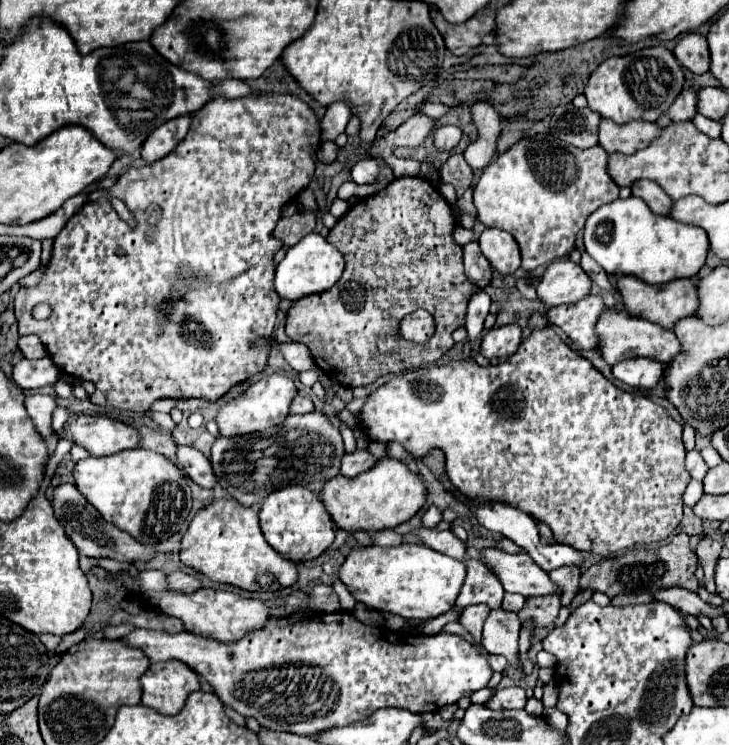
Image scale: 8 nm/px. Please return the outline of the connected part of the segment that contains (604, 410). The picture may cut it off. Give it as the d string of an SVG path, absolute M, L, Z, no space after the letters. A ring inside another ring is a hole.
M552 327L534 331L514 355L510 355L506 361L480 367L474 359L470 361L452 361L442 367L428 367L418 369L412 373L406 373L402 377L394 377L380 389L376 389L362 413L358 415L362 421L362 427L368 431L372 441L382 443L404 443L406 451L414 455L416 459L422 459L430 449L442 449L446 455L446 473L454 487L466 495L466 497L490 497L504 503L510 503L518 507L520 511L536 517L538 521L546 523L552 529L552 535L558 543L570 545L578 551L588 551L600 557L610 557L612 553L620 549L632 549L634 545L642 543L654 543L664 541L682 521L682 495L686 491L686 485L690 483L690 475L684 469L684 445L682 445L682 425L678 425L664 407L656 405L648 397L640 393L630 393L624 389L618 389L614 383L610 383L588 359L584 359L578 351L568 347Z

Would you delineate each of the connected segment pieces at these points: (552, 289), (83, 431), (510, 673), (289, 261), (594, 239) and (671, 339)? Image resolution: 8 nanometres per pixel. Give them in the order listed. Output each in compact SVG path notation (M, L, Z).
M558 259L546 267L536 291L538 299L546 307L556 307L584 299L590 293L590 287L592 281L578 263L570 259Z
M78 417L60 437L82 445L90 455L114 455L118 451L134 449L140 443L140 433L116 419L108 417Z
M494 609L482 631L482 647L488 653L498 653L508 659L506 669L502 675L520 681L524 679L524 673L518 663L518 637L520 637L520 619L516 613L506 613L504 609Z
M310 233L300 243L290 247L286 257L278 263L274 285L282 299L298 301L306 295L328 291L340 279L342 271L344 271L344 257L338 253L338 249L330 245L322 235Z
M628 197L602 205L588 217L584 249L604 267L606 273L632 275L646 283L660 285L672 279L696 277L706 263L710 243L706 233L696 225L656 215L642 199Z
M606 309L606 313L602 313L602 317L598 317L596 333L602 335L602 345L598 345L598 351L602 353L602 359L608 365L614 365L614 363L618 363L622 359L630 359L630 357L648 357L648 359L656 359L660 363L670 363L680 353L680 341L670 329L662 329L660 325L654 325L646 319L632 317L626 311Z

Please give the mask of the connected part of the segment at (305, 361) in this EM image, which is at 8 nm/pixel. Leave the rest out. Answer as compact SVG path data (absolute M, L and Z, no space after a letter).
M273 339L268 343L269 346L278 347L280 351L282 351L282 355L284 355L284 359L290 363L290 367L294 369L294 371L308 371L308 369L312 369L314 367L314 359L312 359L312 355L310 355L310 351L304 347L304 345L300 345L300 343L277 343Z

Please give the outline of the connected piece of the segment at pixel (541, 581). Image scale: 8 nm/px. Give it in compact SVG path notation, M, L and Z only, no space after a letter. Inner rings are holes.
M484 549L482 557L498 575L500 583L504 583L504 591L508 593L520 593L524 597L562 593L562 589L550 581L548 573L542 571L528 553L510 555L502 549Z

